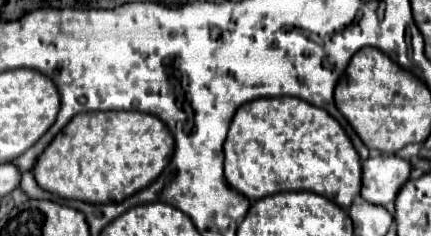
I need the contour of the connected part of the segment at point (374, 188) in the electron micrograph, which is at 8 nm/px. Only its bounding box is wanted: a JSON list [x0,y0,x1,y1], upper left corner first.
[361,156,411,204]

